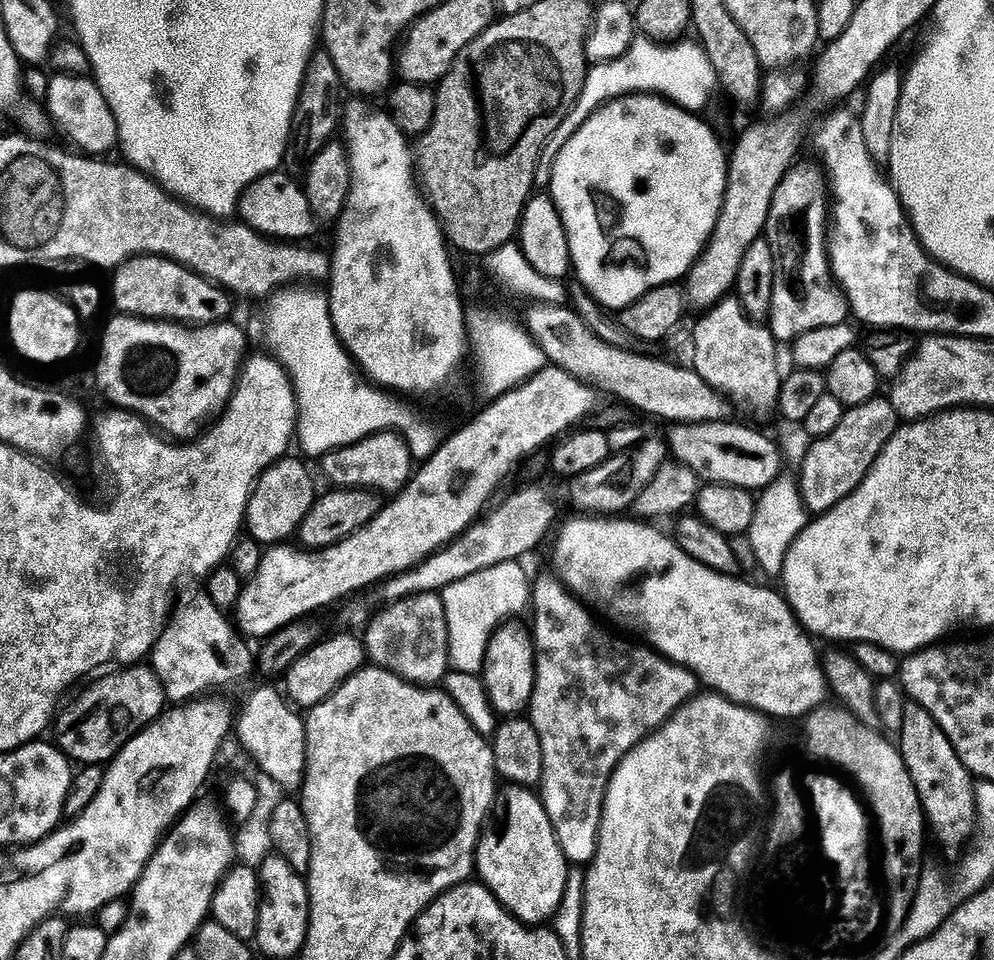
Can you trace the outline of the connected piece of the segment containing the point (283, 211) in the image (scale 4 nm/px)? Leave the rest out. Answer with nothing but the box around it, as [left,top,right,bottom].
[238,171,318,242]

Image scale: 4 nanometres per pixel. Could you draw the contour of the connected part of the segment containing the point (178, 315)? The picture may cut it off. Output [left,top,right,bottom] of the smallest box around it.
[112,256,232,326]

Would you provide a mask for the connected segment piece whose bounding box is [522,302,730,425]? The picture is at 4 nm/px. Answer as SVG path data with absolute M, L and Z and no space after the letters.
M533 303L522 319L523 327L534 343L544 351L544 359L551 367L560 368L576 380L614 394L624 404L677 424L715 424L723 421L729 403L715 392L691 367L679 368L664 360L654 360L640 352L616 349L598 338L578 313L563 303Z

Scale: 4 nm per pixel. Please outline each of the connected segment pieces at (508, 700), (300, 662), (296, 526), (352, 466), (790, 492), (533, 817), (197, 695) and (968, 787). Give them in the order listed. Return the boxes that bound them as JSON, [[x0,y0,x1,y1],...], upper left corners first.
[[482,622,536,718],[283,630,366,710],[246,458,318,546],[319,430,414,494],[746,474,810,577],[474,787,568,926],[150,600,237,706],[898,703,978,848]]

